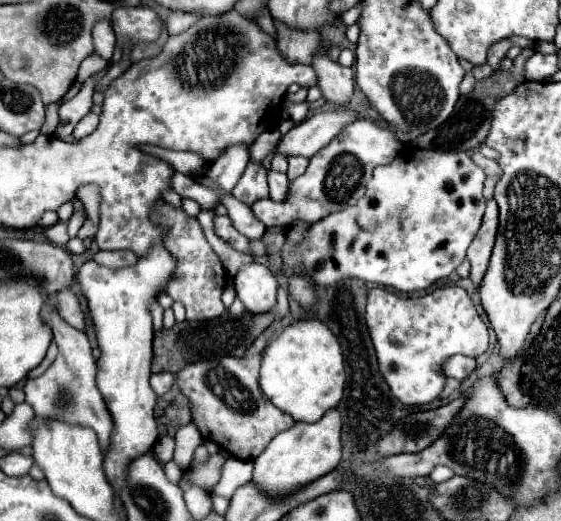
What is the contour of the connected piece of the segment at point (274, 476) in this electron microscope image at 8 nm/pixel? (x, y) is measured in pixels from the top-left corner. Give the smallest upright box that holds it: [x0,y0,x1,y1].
[253,408,341,496]

